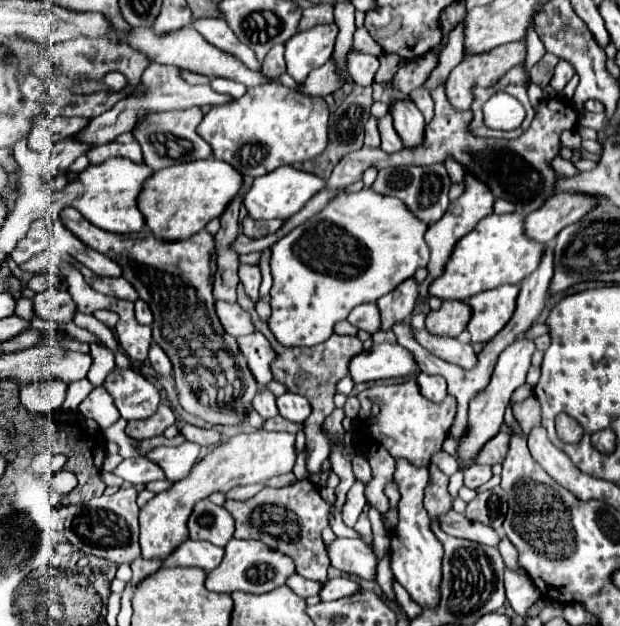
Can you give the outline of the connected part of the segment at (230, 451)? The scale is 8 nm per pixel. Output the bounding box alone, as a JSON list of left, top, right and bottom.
[140,431,296,559]

